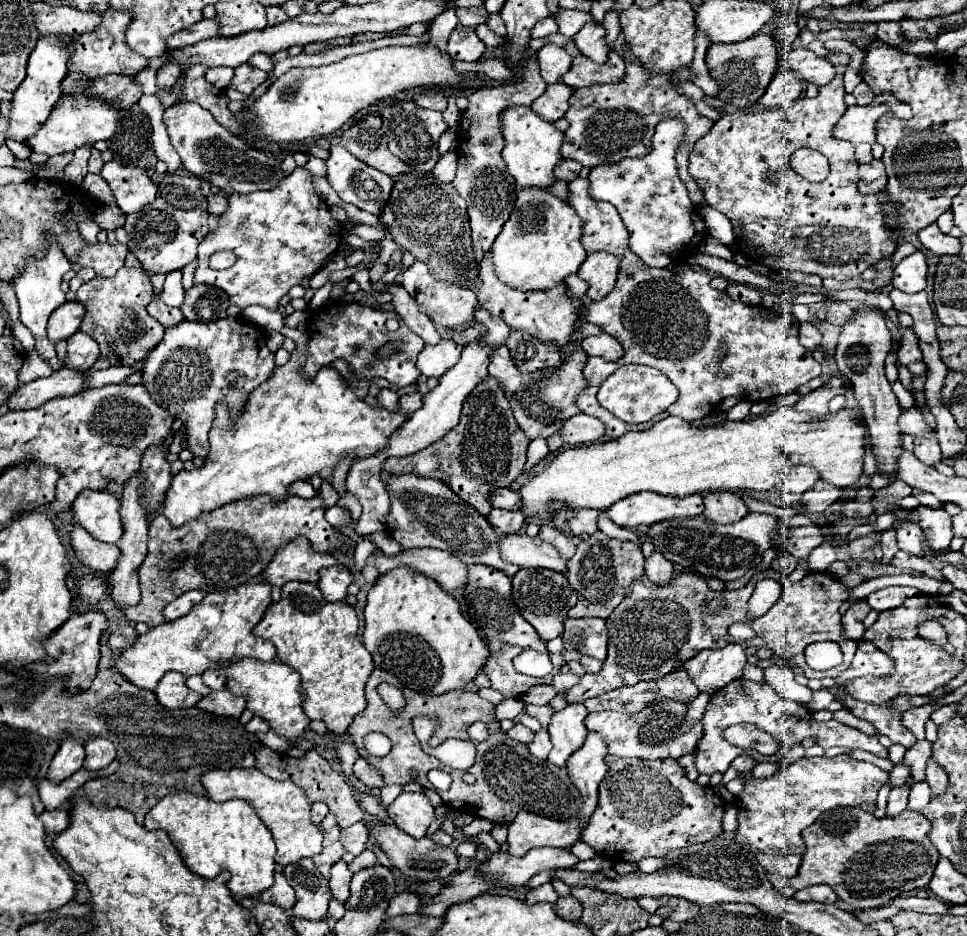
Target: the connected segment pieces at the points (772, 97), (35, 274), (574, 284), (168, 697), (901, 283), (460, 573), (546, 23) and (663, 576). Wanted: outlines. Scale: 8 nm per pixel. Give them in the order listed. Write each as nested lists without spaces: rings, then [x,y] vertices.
[[[792,71],[776,73],[770,81],[766,93],[758,99],[758,103],[766,109],[778,109],[792,105],[802,95],[802,83]]]
[[[46,231],[44,239],[48,243],[46,247],[46,255],[44,257],[28,257],[24,269],[14,277],[14,289],[16,289],[16,299],[20,305],[20,321],[32,331],[32,335],[36,337],[36,349],[44,351],[44,361],[58,371],[58,359],[56,359],[56,351],[54,345],[48,341],[46,337],[46,323],[48,317],[52,315],[52,311],[56,311],[62,303],[66,303],[66,293],[62,291],[62,277],[64,273],[70,269],[70,261],[66,259],[66,255],[62,253],[62,247],[54,241],[54,233]]]
[[[570,275],[566,279],[566,285],[568,285],[568,297],[582,297],[588,289],[588,283],[582,281],[578,275]]]
[[[166,673],[166,677],[162,677],[162,681],[156,687],[156,697],[160,701],[160,705],[164,705],[166,709],[184,709],[184,707],[194,707],[202,695],[194,693],[186,687],[186,677],[182,673]]]
[[[916,251],[894,267],[892,285],[900,291],[916,293],[926,289],[926,277],[928,277],[928,259],[922,251]]]
[[[410,549],[410,551],[402,551],[398,557],[370,555],[368,561],[380,573],[386,573],[400,565],[408,565],[414,571],[420,571],[420,573],[432,577],[434,581],[438,581],[442,585],[442,589],[448,593],[456,591],[456,589],[464,589],[468,583],[466,581],[468,567],[462,561],[458,561],[458,557],[454,557],[452,553],[446,553],[440,549]]]
[[[546,17],[546,19],[538,21],[536,27],[532,29],[532,39],[542,39],[542,37],[552,35],[552,33],[556,33],[556,31],[558,31],[558,27],[556,27],[556,23],[552,21],[552,17]]]
[[[654,551],[654,555],[646,559],[646,577],[652,583],[670,583],[672,577],[674,577],[672,563],[666,561],[662,553]]]

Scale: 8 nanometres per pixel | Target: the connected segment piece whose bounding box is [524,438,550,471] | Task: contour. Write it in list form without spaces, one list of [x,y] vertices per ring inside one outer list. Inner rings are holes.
[[[537,438],[530,442],[530,447],[528,447],[528,461],[524,465],[524,471],[532,469],[542,457],[546,457],[550,453],[547,440],[544,438]],[[542,445],[542,447],[540,447]],[[540,447],[540,449],[538,449]]]

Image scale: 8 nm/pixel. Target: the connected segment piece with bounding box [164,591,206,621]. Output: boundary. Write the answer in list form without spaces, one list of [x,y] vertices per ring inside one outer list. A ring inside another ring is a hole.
[[[190,591],[190,593],[184,593],[182,597],[174,599],[170,605],[166,605],[164,617],[166,617],[168,621],[174,621],[174,619],[178,619],[178,617],[188,615],[188,613],[192,611],[192,607],[198,605],[198,603],[204,599],[204,595],[206,595],[206,593],[202,593],[202,591]]]

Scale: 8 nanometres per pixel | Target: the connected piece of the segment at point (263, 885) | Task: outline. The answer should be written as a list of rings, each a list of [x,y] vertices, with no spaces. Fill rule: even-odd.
[[[182,789],[178,793],[168,793],[146,813],[144,821],[146,829],[164,829],[172,843],[178,847],[184,863],[190,867],[190,871],[198,873],[200,877],[214,879],[220,871],[230,871],[230,891],[240,897],[254,897],[260,895],[264,889],[268,889],[274,883],[274,837],[266,829],[264,821],[256,817],[256,809],[242,799],[230,799],[224,803],[216,803],[210,797],[204,795],[192,795],[190,791]]]

